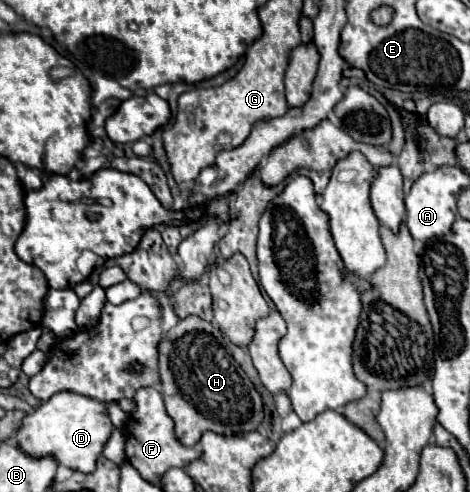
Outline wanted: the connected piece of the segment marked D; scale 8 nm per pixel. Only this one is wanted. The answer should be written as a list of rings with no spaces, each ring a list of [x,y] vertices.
[[[64,391],[62,395],[54,395],[22,419],[22,425],[16,431],[16,443],[28,457],[54,457],[58,463],[64,463],[74,471],[92,473],[112,429],[114,425],[106,415],[104,403]]]

